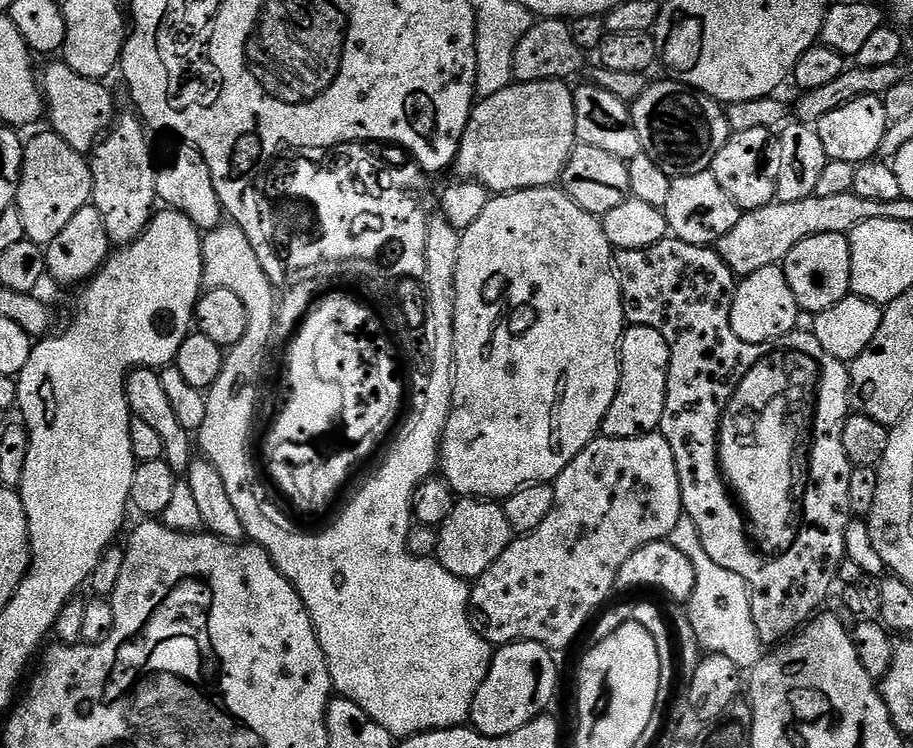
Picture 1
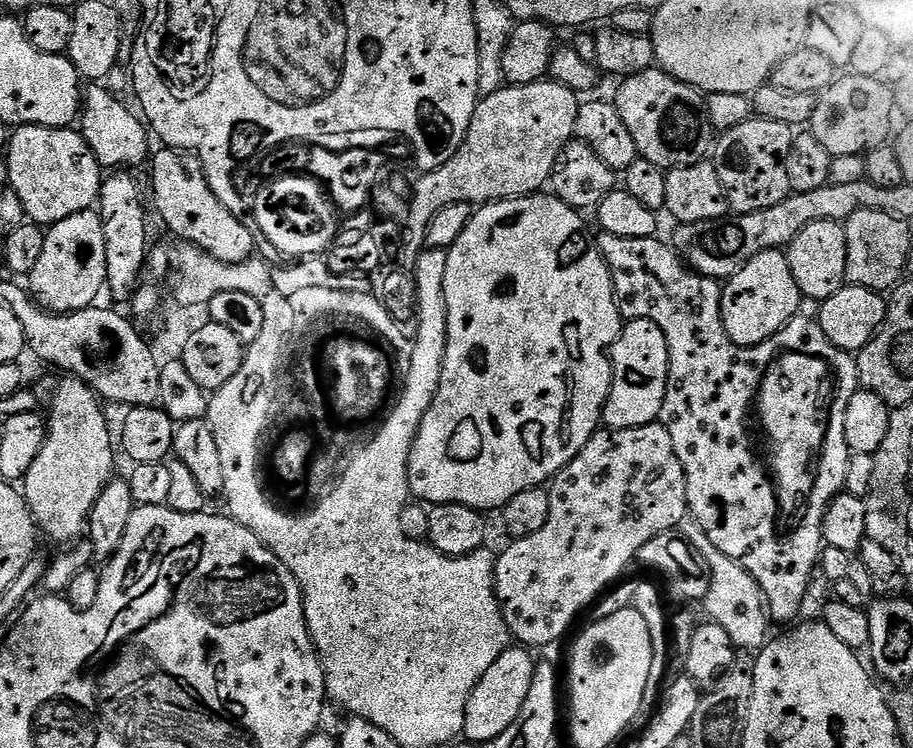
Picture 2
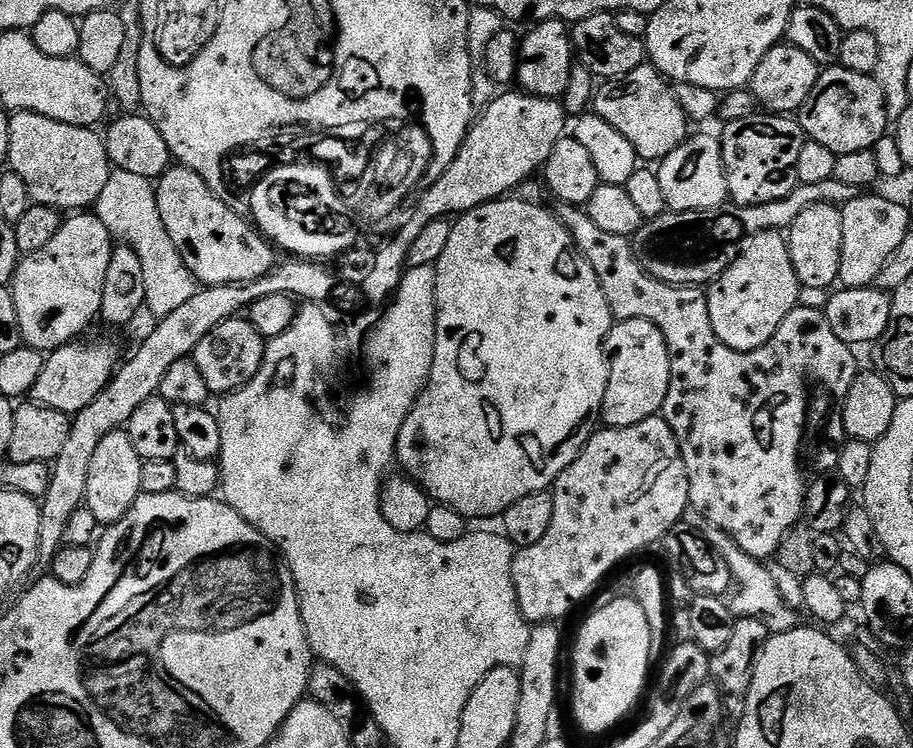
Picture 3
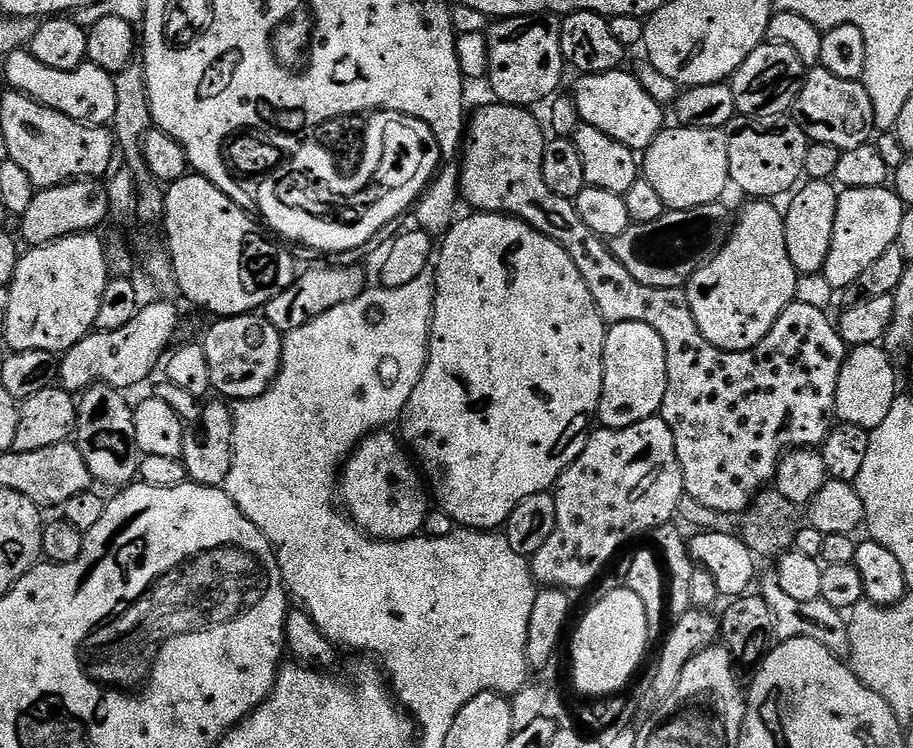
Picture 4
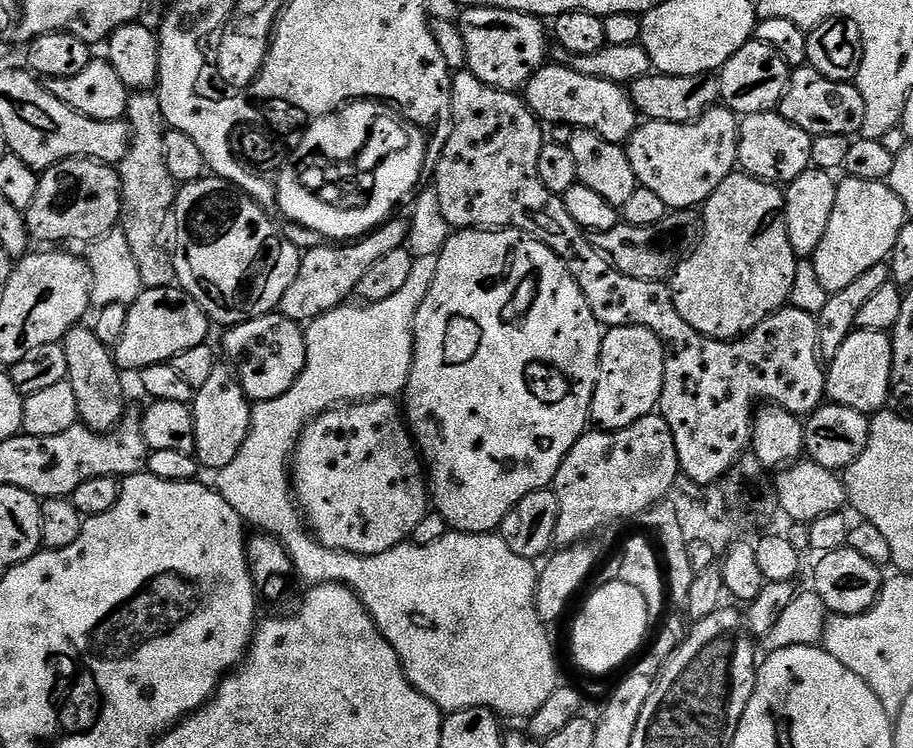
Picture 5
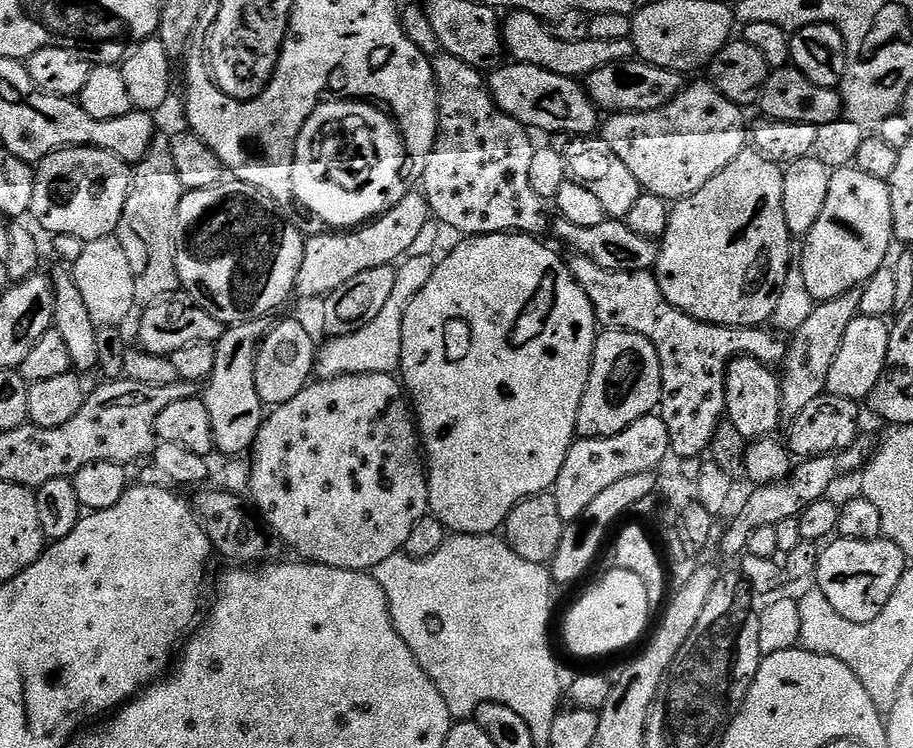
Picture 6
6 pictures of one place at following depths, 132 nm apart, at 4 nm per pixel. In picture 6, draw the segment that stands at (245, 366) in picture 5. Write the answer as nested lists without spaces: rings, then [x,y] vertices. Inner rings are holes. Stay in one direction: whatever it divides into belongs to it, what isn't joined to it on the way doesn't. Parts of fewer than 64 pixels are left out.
[[[284,320],[281,324],[272,324],[268,333],[264,335],[264,341],[256,355],[256,385],[258,386],[258,398],[266,406],[275,406],[290,402],[290,398],[298,398],[302,390],[307,388],[314,376],[318,344],[312,341],[312,336],[296,320]]]

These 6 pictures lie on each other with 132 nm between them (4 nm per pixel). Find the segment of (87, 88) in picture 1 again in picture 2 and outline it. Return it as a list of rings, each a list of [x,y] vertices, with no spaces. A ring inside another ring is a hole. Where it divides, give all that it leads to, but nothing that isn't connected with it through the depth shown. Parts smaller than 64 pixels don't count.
[[[92,86],[92,88],[83,93],[82,111],[78,121],[78,131],[84,137],[85,142],[90,146],[90,150],[94,154],[94,158],[99,162],[101,169],[104,170],[136,170],[140,163],[147,161],[150,156],[148,152],[148,136],[150,140],[150,132],[146,127],[145,121],[141,119],[135,111],[131,112],[126,105],[120,100],[115,100],[110,93],[104,89],[104,86]]]

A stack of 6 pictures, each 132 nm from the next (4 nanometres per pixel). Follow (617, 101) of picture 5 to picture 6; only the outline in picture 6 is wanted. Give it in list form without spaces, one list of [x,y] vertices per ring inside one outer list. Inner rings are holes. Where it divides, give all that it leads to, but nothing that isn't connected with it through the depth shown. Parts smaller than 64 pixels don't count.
[[[504,62],[493,67],[490,75],[486,80],[488,93],[507,116],[514,118],[524,128],[537,128],[545,134],[563,132],[576,138],[588,138],[595,133],[592,132],[595,128],[597,131],[601,127],[601,113],[580,80],[571,80],[562,74],[550,74],[550,70],[542,70],[538,66],[515,62]]]

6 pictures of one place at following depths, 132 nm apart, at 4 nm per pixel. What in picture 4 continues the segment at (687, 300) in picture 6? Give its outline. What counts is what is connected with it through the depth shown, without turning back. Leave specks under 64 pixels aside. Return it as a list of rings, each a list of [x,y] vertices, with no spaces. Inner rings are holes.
[[[752,198],[735,217],[734,227],[728,241],[724,243],[719,254],[694,273],[686,285],[690,310],[702,338],[727,352],[750,350],[770,334],[776,319],[796,300],[798,273],[790,254],[786,251],[786,230],[784,229],[784,212],[776,209],[775,203],[764,198]]]

